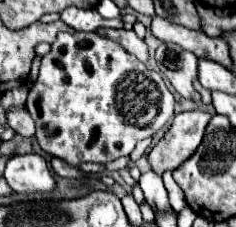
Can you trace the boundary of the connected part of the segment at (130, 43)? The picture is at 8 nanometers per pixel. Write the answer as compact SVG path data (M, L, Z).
M100 27L96 29L98 35L102 37L112 37L112 41L120 43L128 53L132 53L134 57L138 57L140 61L148 61L148 47L146 43L134 33L134 29L106 29L106 27Z

